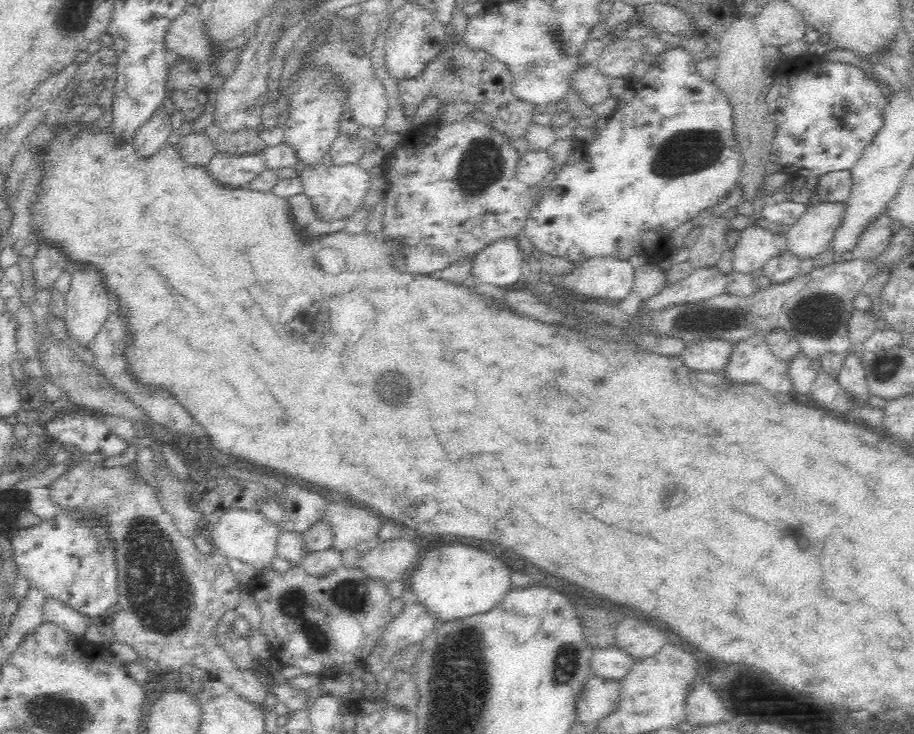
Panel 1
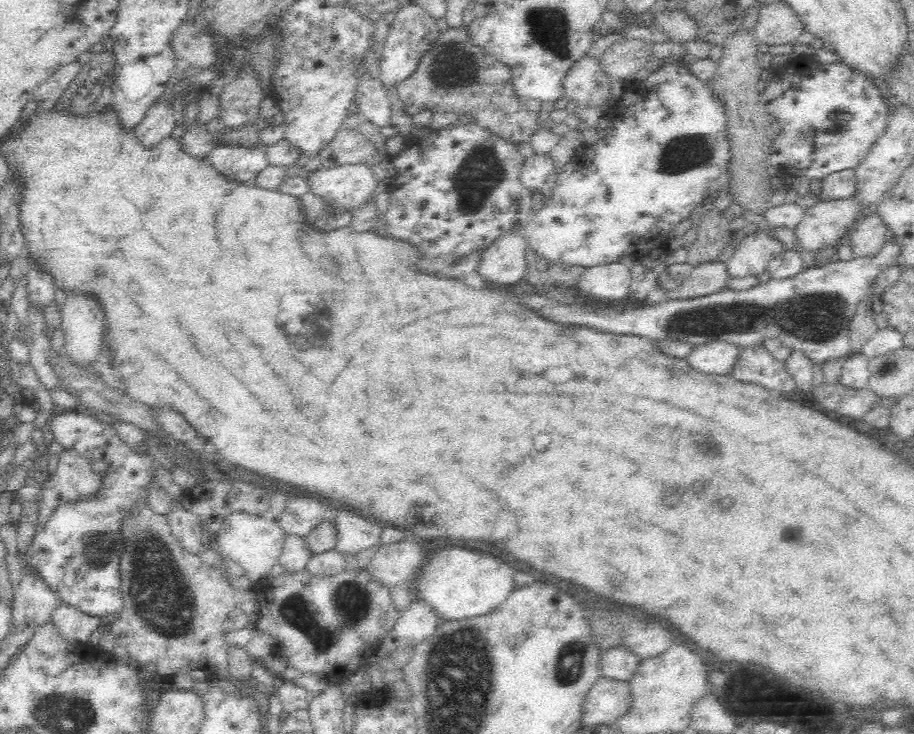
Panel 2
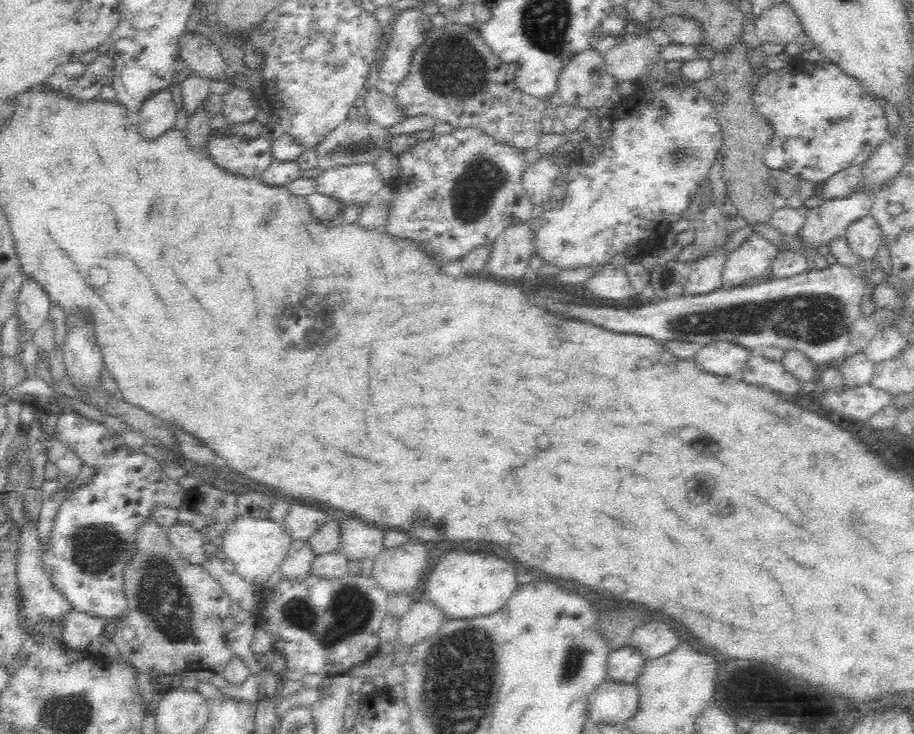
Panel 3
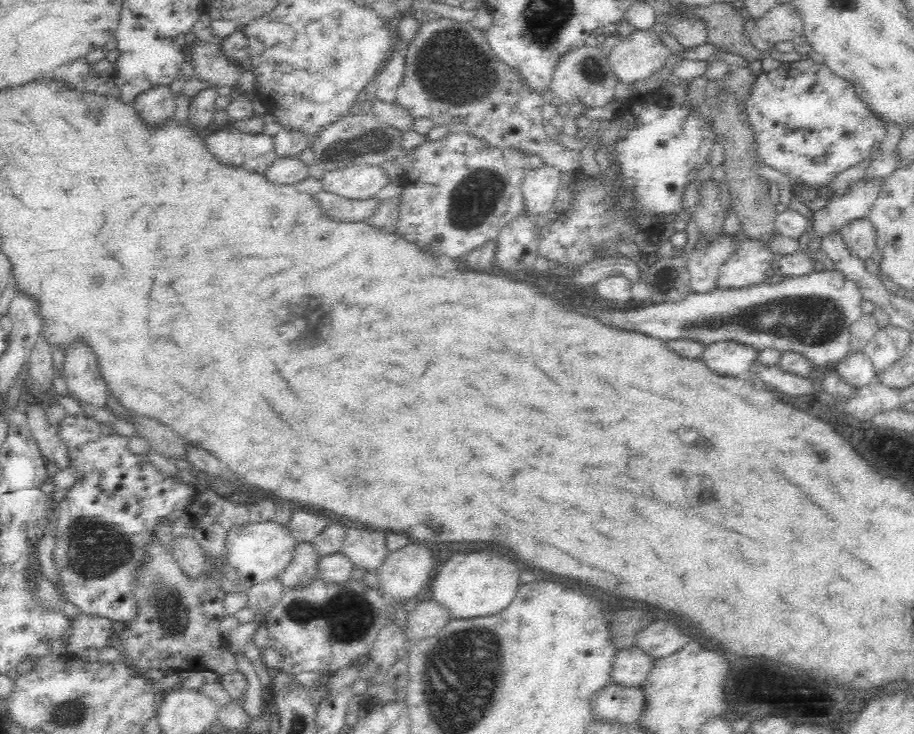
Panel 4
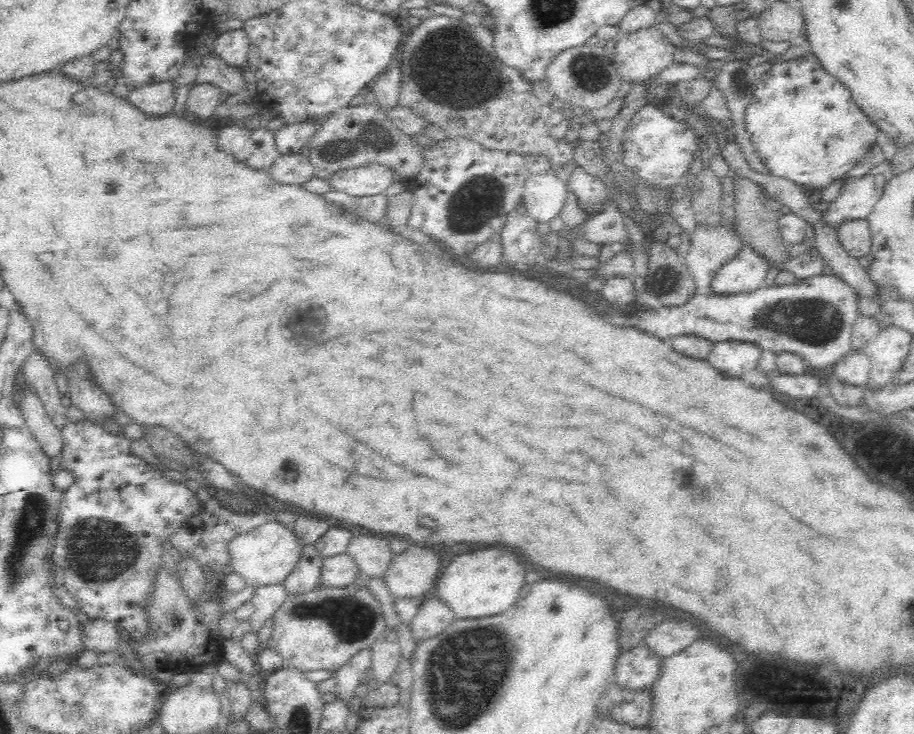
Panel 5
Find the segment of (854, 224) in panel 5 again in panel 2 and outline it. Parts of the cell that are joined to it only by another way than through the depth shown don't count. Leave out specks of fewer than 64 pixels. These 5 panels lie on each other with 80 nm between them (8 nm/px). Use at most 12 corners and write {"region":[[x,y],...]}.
{"region":[[878,213],[855,226],[854,256],[876,256],[888,241],[887,223]]}

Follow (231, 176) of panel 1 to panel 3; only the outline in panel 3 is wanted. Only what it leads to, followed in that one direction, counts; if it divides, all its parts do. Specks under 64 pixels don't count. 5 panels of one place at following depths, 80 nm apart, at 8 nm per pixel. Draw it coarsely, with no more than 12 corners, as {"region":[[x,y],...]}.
{"region":[[215,135],[216,166],[257,178],[273,162],[271,141]]}

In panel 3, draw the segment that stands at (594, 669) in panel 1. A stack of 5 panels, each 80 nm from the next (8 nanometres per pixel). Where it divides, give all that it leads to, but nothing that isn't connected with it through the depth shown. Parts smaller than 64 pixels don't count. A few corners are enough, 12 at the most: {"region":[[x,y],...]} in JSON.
{"region":[[629,645],[610,650],[607,679],[633,683],[644,658]]}

